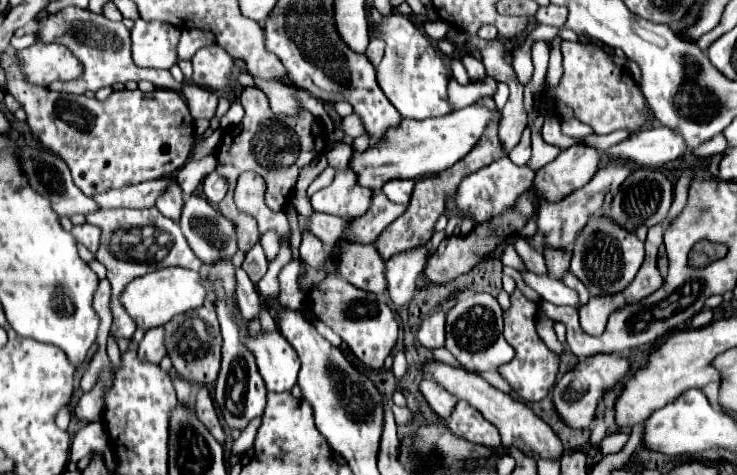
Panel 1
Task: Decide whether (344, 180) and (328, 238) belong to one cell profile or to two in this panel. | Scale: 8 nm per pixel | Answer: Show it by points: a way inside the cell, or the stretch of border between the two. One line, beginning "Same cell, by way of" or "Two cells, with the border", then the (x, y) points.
Two cells, with the border (314, 212), (338, 216), (339, 218), (344, 218), (349, 222)

